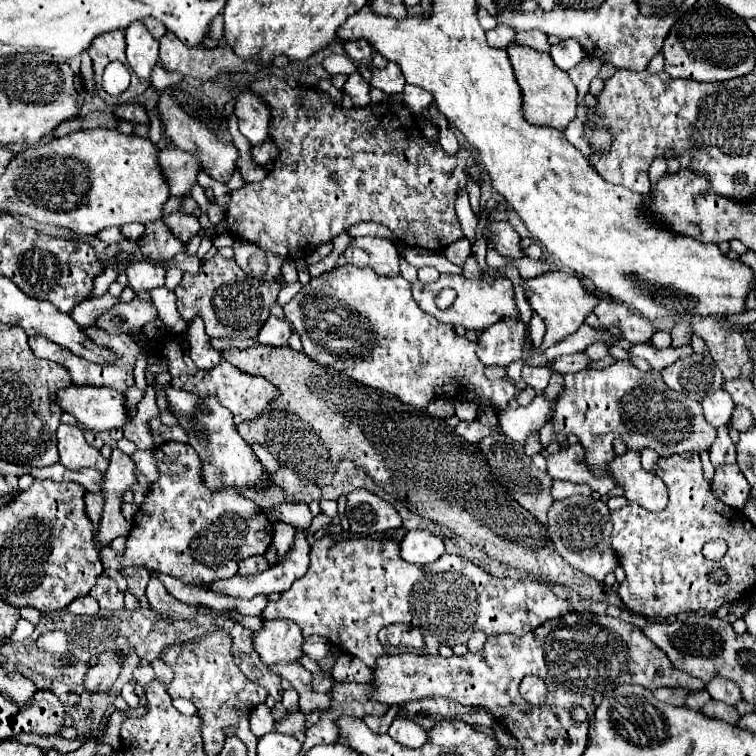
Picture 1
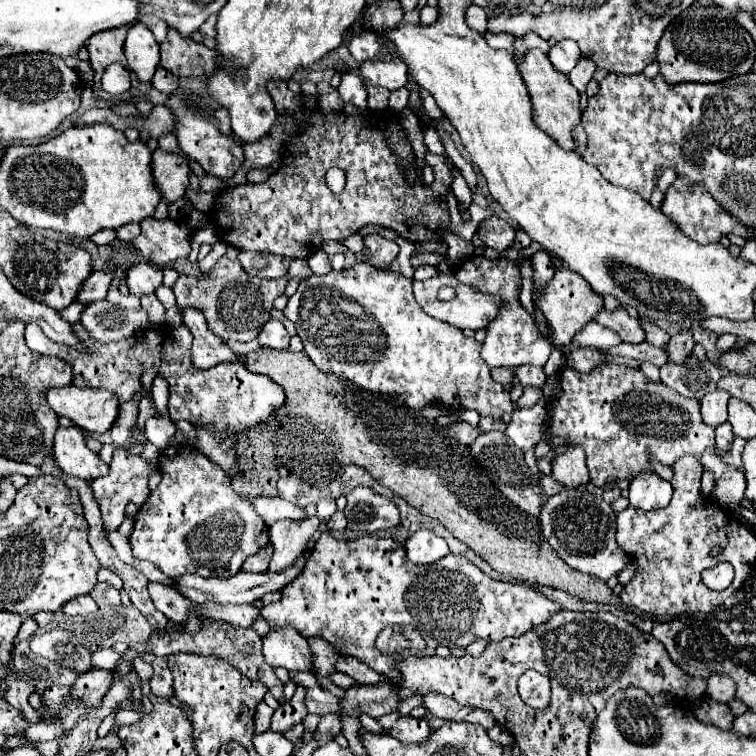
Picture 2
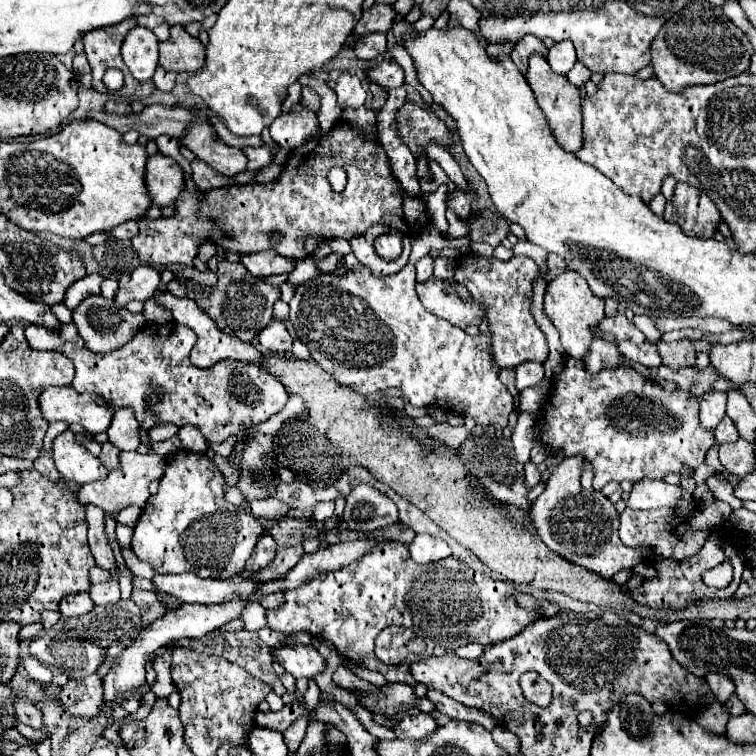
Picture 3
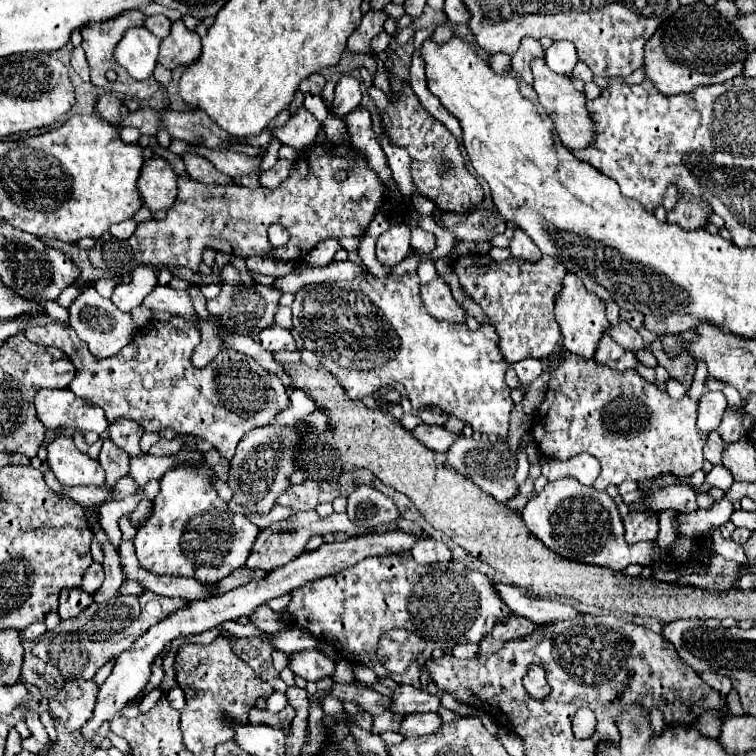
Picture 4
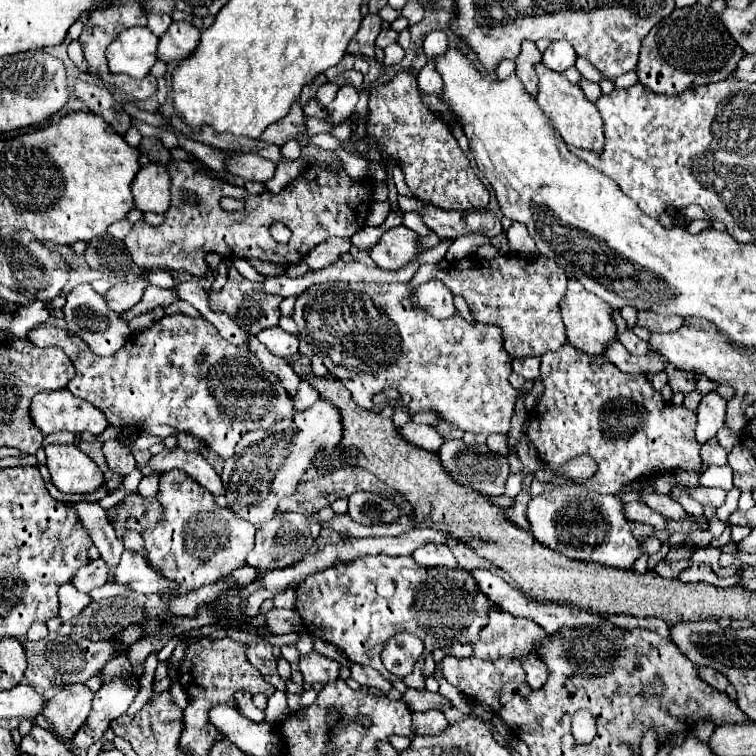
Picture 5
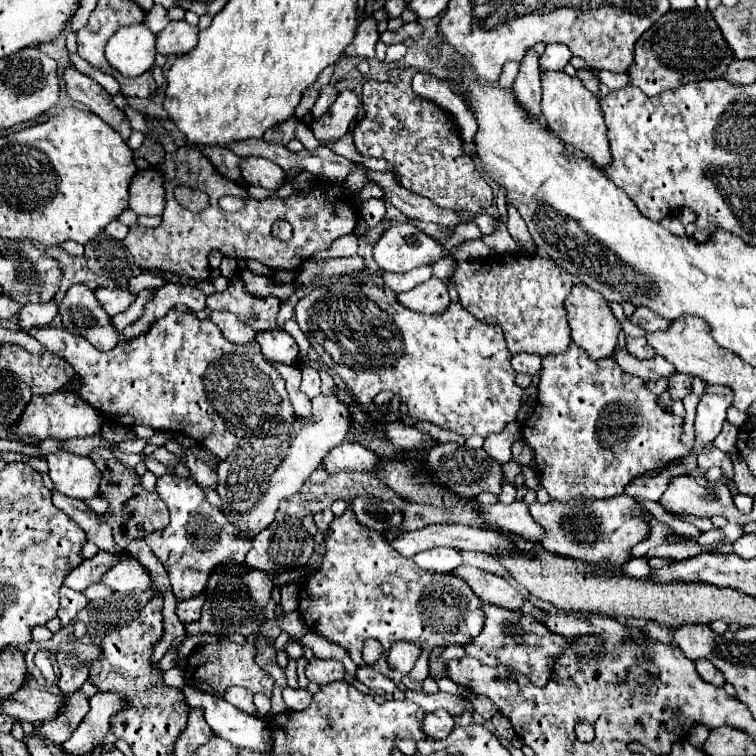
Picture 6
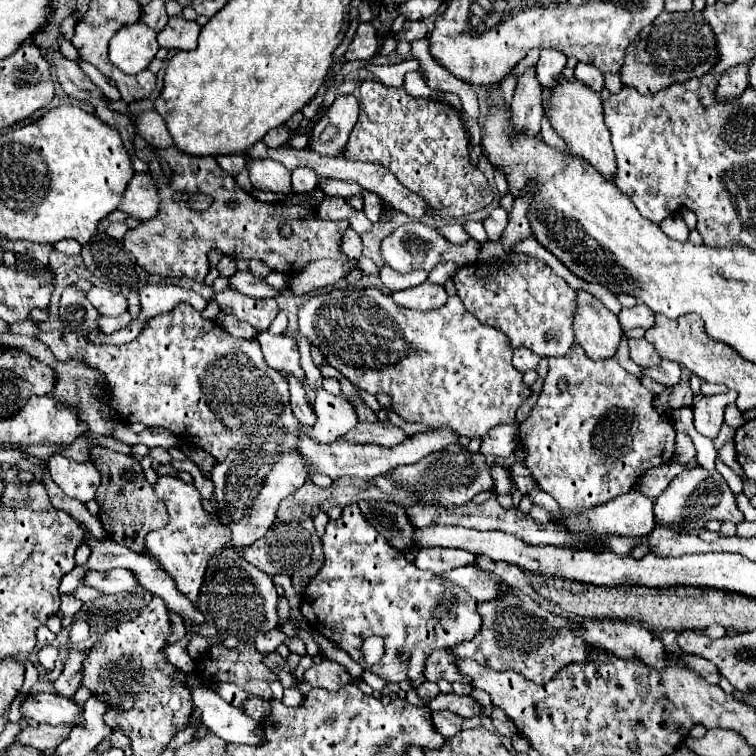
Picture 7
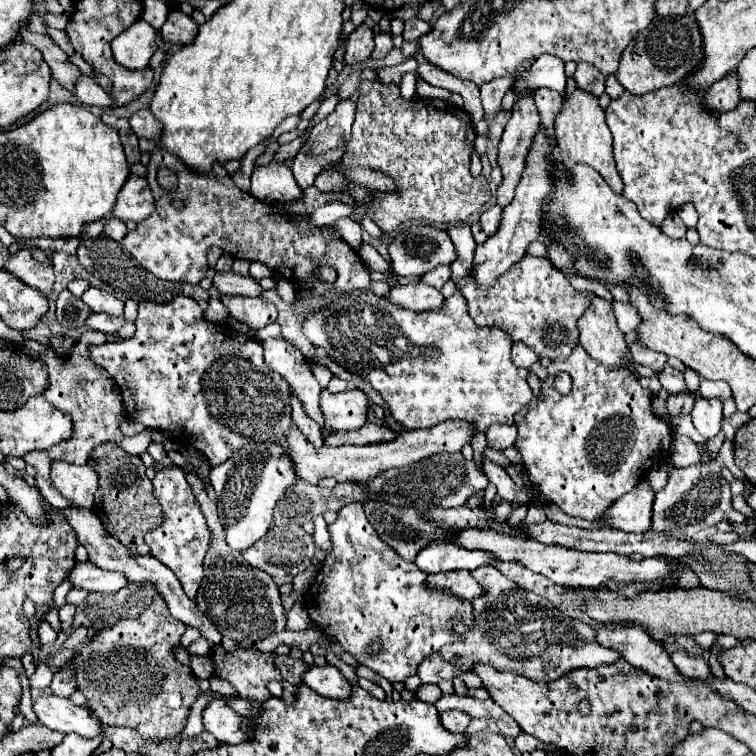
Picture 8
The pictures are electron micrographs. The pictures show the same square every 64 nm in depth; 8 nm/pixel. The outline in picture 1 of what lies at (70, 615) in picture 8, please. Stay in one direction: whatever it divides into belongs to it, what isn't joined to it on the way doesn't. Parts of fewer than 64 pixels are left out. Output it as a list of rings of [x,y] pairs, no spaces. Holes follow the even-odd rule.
[[[88,594],[88,596],[82,596],[82,598],[76,598],[72,600],[72,604],[68,604],[68,608],[72,614],[96,614],[100,610],[100,606],[96,604],[96,600]]]

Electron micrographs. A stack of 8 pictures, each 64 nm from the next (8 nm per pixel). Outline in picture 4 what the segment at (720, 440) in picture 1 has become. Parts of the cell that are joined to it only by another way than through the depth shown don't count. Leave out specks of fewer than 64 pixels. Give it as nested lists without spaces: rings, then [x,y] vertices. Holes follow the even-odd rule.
[[[728,408],[724,412],[724,418],[720,422],[720,428],[716,430],[724,442],[736,442],[740,438],[744,438],[746,430],[744,430],[744,424],[742,424],[742,414],[734,408]]]

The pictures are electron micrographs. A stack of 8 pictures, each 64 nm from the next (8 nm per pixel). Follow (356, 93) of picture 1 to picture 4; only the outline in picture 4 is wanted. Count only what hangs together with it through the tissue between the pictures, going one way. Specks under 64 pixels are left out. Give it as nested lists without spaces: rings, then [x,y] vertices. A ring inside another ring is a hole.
[[[342,76],[338,86],[336,86],[336,98],[332,102],[332,112],[338,118],[344,118],[350,114],[354,108],[360,106],[362,94],[360,94],[360,84],[352,76]]]

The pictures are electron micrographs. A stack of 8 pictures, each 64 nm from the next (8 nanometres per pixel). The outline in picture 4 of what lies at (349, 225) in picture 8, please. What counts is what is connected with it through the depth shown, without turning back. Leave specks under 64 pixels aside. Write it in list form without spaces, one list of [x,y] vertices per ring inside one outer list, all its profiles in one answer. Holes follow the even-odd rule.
[[[328,238],[328,240],[322,240],[316,248],[312,248],[312,252],[308,252],[308,256],[304,258],[304,262],[308,262],[312,268],[318,268],[318,266],[328,266],[336,252],[340,250],[340,240],[338,238]]]

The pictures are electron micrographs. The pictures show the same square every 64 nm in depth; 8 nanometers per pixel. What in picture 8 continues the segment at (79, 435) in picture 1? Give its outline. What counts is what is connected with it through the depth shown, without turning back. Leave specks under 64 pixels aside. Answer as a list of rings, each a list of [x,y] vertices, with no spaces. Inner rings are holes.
[[[54,462],[50,470],[52,486],[78,508],[92,508],[94,492],[98,488],[98,476],[88,466],[74,466]]]

